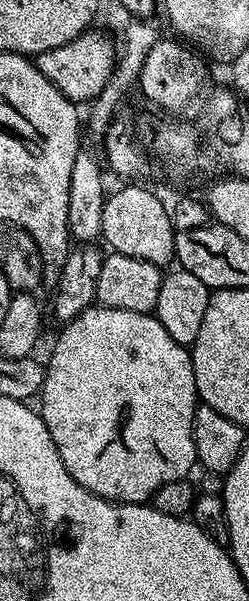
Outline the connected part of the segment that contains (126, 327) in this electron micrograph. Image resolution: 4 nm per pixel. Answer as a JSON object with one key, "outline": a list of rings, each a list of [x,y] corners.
{"outline":[[[92,305],[81,312],[62,328],[63,332],[55,339],[55,348],[51,351],[51,360],[46,360],[43,373],[43,390],[37,396],[37,410],[43,416],[49,429],[49,437],[53,437],[53,445],[57,445],[57,453],[61,453],[61,461],[65,461],[65,469],[69,469],[69,477],[77,481],[89,493],[102,499],[110,499],[113,503],[147,503],[152,495],[163,485],[178,479],[186,480],[191,474],[191,466],[196,466],[195,442],[193,441],[193,425],[195,424],[195,408],[201,400],[197,393],[197,385],[193,377],[193,361],[188,348],[182,347],[161,325],[161,321],[151,313],[129,313],[129,309],[113,309],[102,305]]]}

